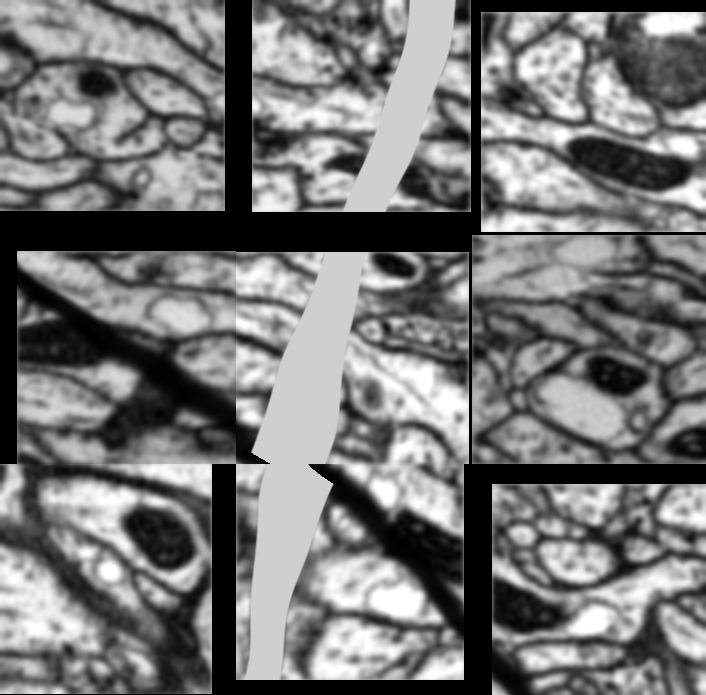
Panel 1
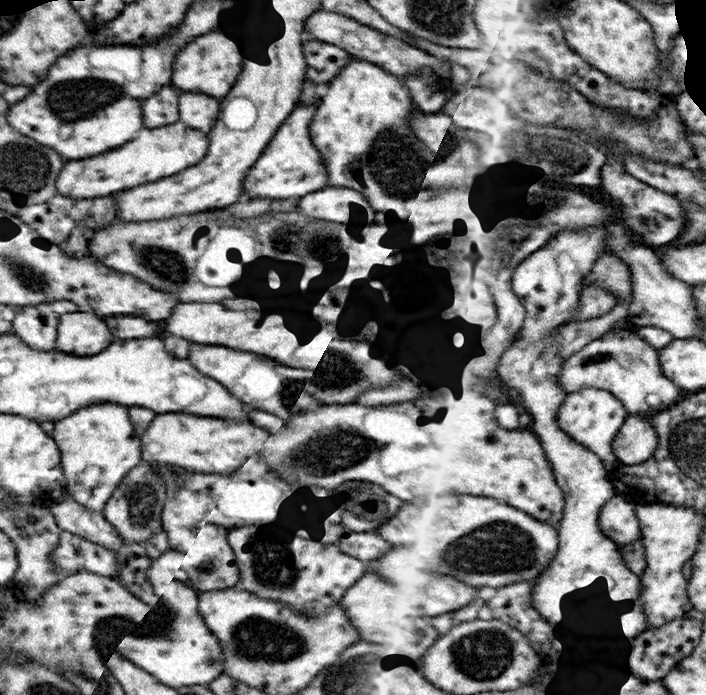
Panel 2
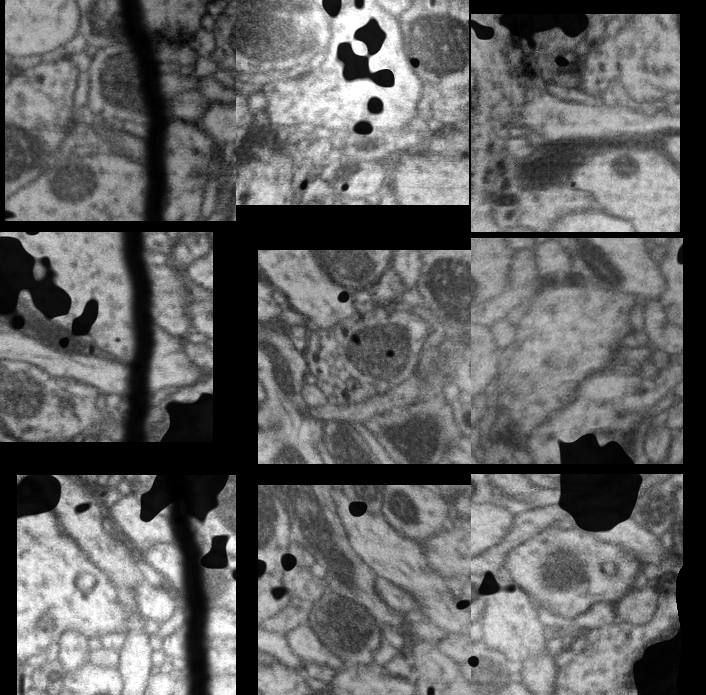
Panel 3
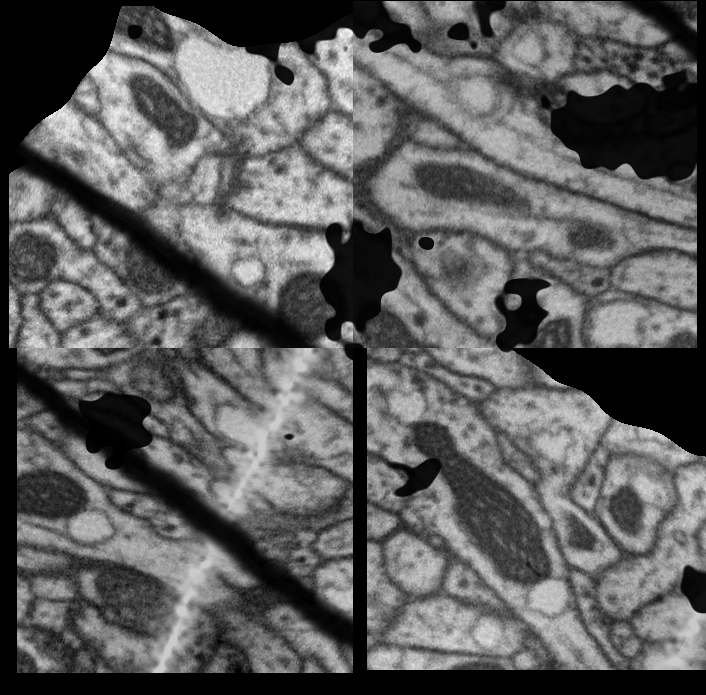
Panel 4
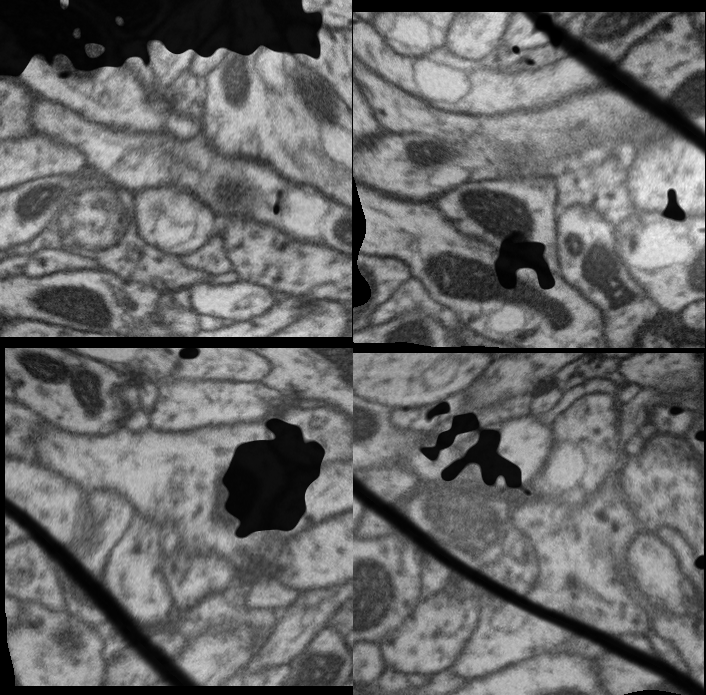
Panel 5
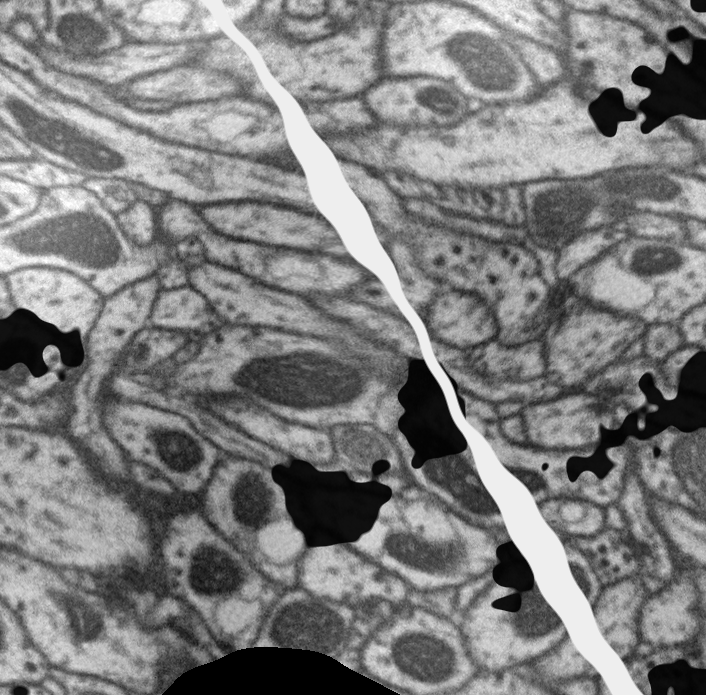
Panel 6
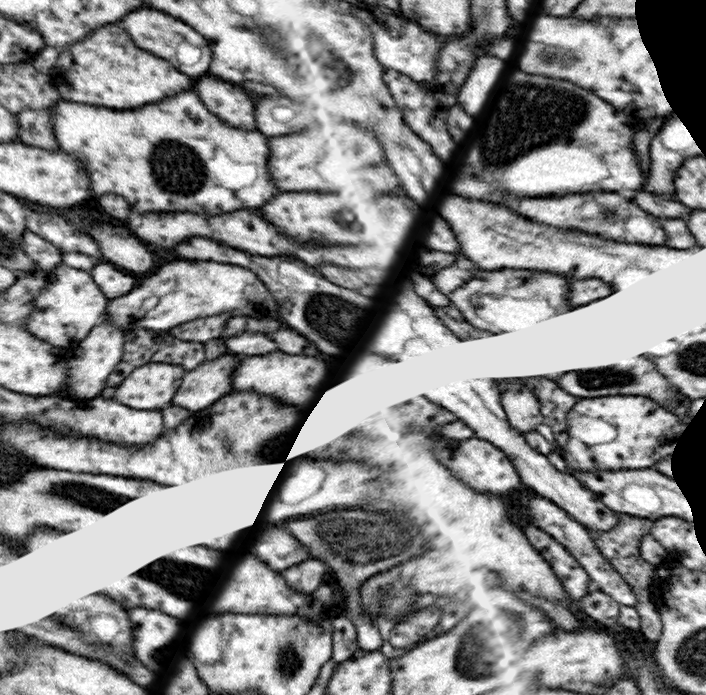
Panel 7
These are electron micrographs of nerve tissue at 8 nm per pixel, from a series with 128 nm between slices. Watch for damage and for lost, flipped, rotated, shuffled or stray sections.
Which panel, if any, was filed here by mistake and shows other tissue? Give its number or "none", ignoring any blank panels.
3

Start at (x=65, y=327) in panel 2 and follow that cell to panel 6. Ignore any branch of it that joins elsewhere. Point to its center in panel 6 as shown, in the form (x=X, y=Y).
(x=140, y=223)

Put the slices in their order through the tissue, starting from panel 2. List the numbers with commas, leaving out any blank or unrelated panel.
2, 6, 1, 7, 4, 5

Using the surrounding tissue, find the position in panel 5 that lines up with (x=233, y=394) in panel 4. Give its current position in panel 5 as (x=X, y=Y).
(x=172, y=193)

